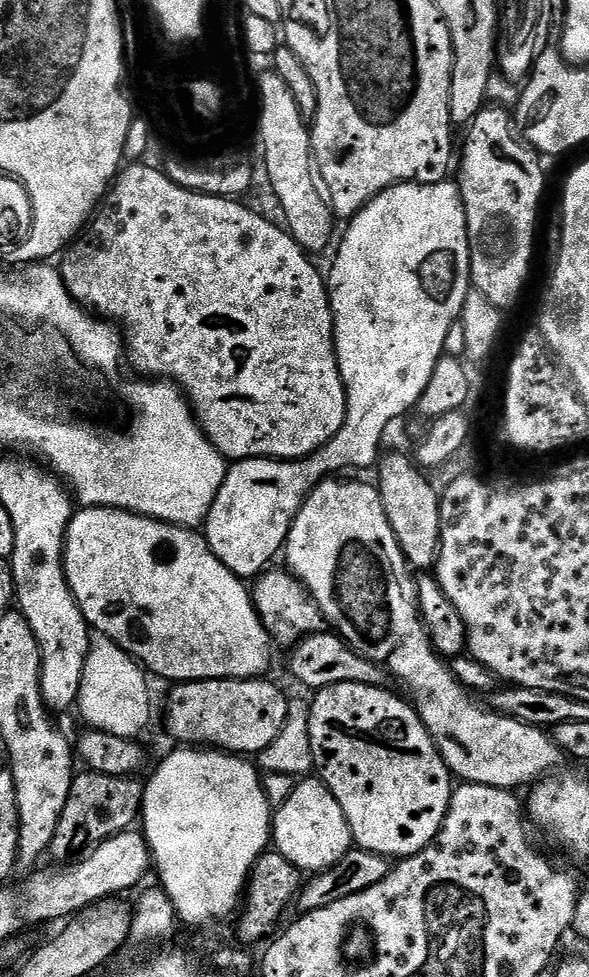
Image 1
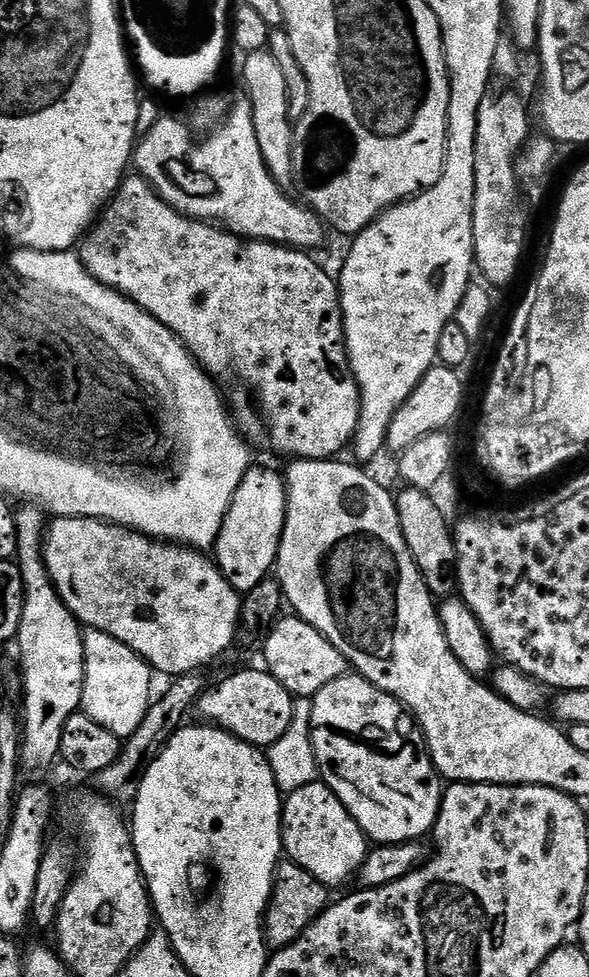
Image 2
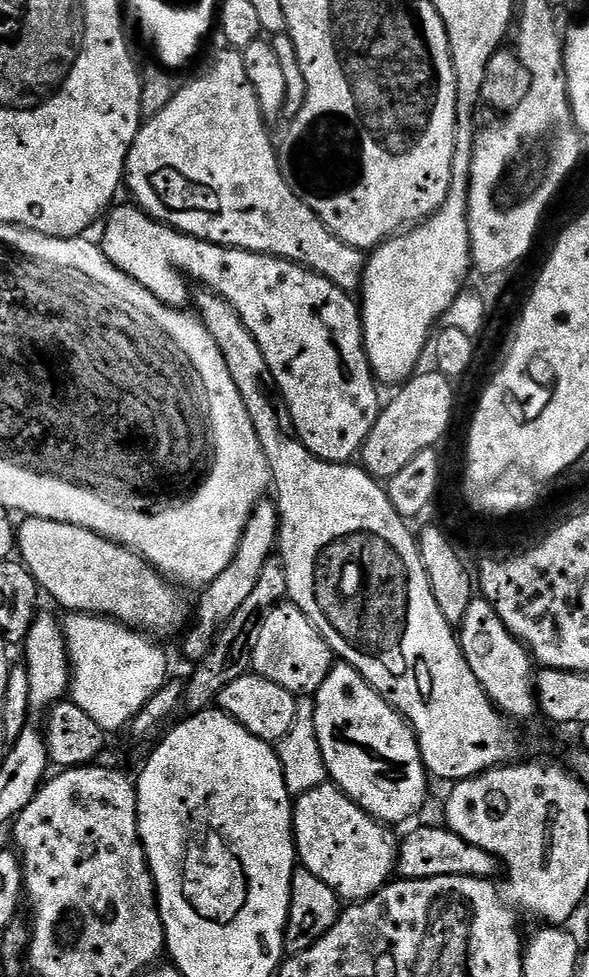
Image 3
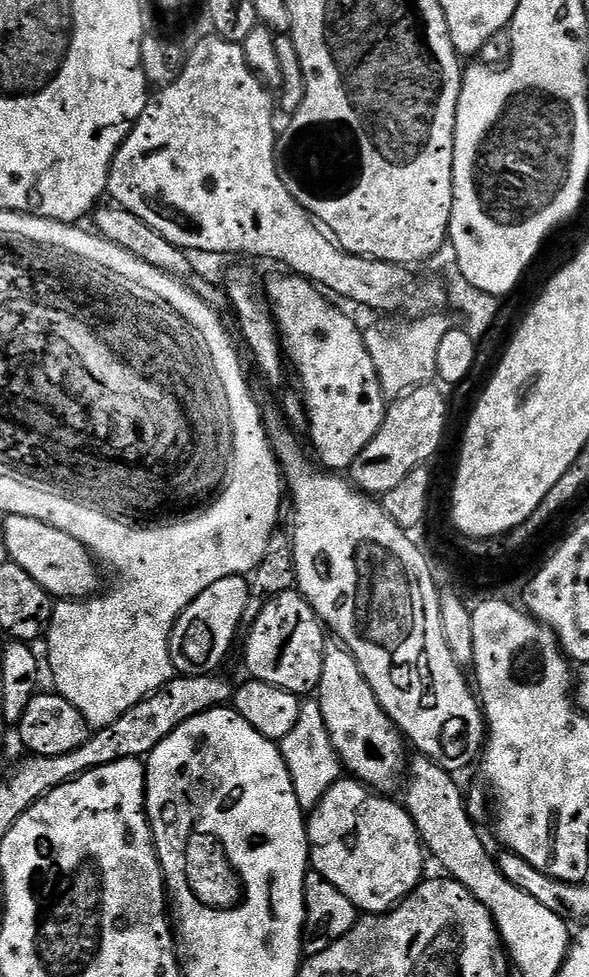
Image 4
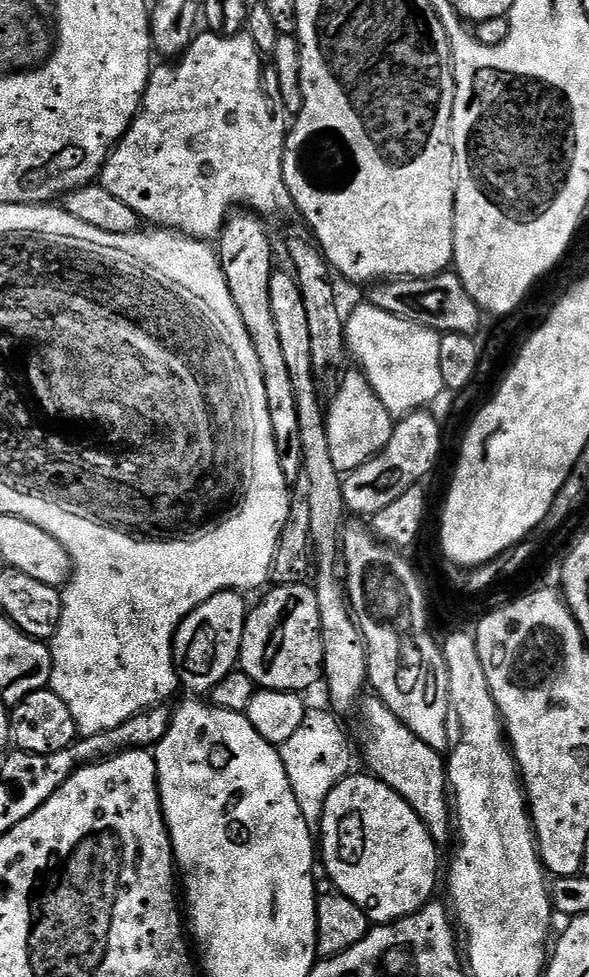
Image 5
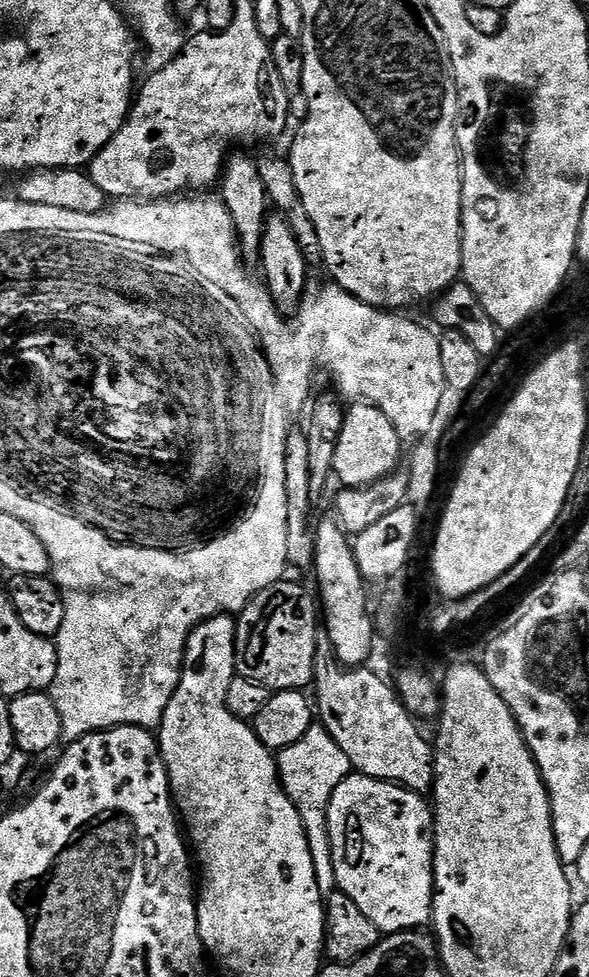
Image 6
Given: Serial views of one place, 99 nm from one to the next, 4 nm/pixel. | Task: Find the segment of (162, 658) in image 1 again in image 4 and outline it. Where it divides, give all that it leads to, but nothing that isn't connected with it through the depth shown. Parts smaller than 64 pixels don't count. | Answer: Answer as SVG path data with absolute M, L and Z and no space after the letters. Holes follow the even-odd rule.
M4 516L2 522L9 561L22 566L22 570L26 570L26 574L30 574L38 586L46 589L49 596L60 600L83 600L101 591L101 569L88 548L78 542L78 538L70 538L70 534L62 530L46 526L46 522L38 522L38 518Z

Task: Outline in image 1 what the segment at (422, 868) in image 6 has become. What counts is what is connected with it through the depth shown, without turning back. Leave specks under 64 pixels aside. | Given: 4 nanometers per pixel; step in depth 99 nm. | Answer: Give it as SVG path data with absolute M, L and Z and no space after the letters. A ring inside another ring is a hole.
M319 778L301 779L286 802L275 809L270 840L275 851L294 862L304 874L315 874L334 866L334 862L354 847L351 828L346 822L346 814L342 814L342 806L338 806L338 798L334 798Z

